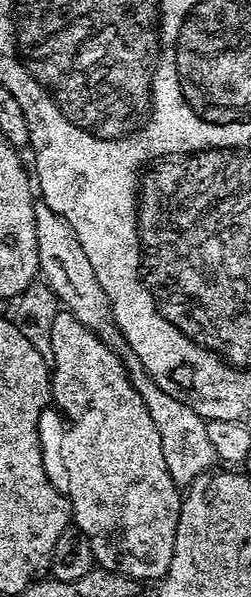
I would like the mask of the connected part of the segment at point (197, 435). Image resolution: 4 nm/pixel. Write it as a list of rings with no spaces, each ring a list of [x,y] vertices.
[[[39,203],[35,206],[35,230],[37,231],[37,259],[42,280],[55,292],[60,306],[66,312],[74,315],[81,324],[95,332],[114,353],[122,355],[123,365],[131,374],[133,387],[139,392],[143,405],[149,411],[149,419],[157,423],[157,431],[161,435],[161,451],[165,451],[165,467],[169,467],[175,484],[186,487],[198,477],[204,476],[205,471],[214,466],[211,464],[216,464],[217,461],[213,443],[209,443],[207,422],[184,401],[179,401],[173,395],[161,391],[157,382],[140,365],[137,355],[128,351],[123,333],[115,326],[115,316],[109,299],[101,283],[97,283],[97,271],[85,256],[85,250],[81,248],[73,227],[69,227],[69,223],[65,223],[65,219],[57,215],[57,211]]]

